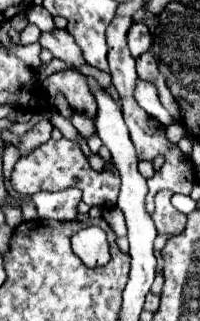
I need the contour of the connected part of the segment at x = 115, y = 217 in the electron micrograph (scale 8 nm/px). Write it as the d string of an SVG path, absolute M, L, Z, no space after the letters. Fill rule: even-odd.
M118 208L104 210L102 216L110 224L110 228L116 232L116 236L126 236L126 222L124 222L124 216L118 212Z

